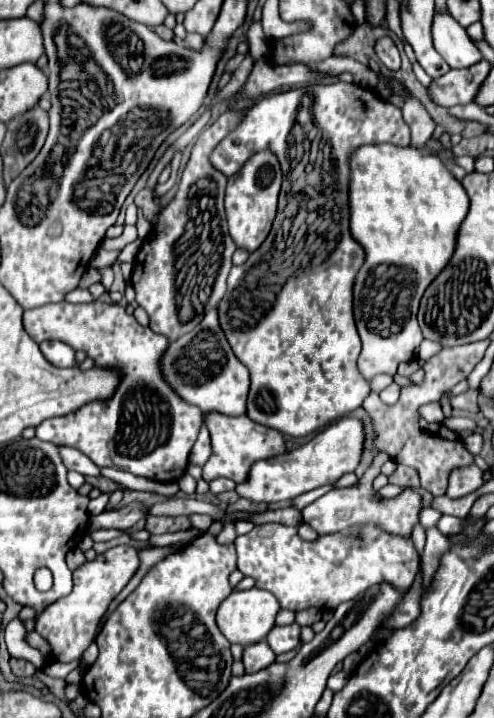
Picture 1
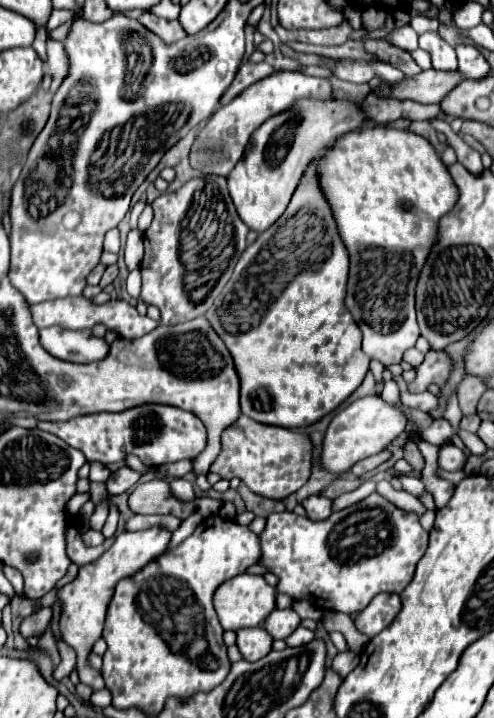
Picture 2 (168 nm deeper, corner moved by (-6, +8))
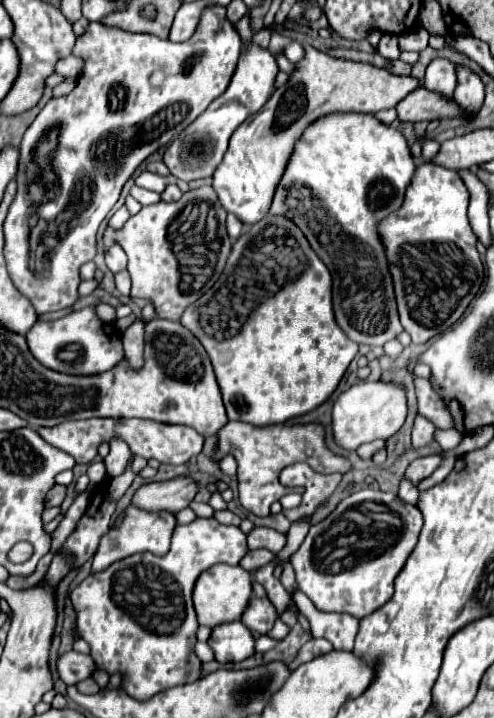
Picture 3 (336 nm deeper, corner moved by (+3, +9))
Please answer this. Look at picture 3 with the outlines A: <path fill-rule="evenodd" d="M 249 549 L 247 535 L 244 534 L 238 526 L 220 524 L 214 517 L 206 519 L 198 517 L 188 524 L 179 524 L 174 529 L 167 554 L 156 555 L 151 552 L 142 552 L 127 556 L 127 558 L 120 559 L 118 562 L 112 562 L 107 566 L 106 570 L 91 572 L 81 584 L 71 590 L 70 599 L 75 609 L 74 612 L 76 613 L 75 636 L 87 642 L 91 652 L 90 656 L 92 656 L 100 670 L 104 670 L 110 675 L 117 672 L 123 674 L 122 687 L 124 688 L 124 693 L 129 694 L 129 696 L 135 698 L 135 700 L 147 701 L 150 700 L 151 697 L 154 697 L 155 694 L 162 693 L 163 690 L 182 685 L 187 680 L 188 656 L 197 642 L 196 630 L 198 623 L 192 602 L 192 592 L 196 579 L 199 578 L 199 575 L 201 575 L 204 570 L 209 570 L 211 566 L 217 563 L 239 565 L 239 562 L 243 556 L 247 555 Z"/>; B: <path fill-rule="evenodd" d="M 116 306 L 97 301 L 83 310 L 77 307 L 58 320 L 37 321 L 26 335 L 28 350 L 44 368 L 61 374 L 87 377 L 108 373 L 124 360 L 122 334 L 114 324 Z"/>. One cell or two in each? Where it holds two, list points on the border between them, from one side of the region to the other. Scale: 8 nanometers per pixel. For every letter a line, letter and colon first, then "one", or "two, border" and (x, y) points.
A: one
B: two, border (95, 303), (95, 313), (105, 321), (113, 323)

